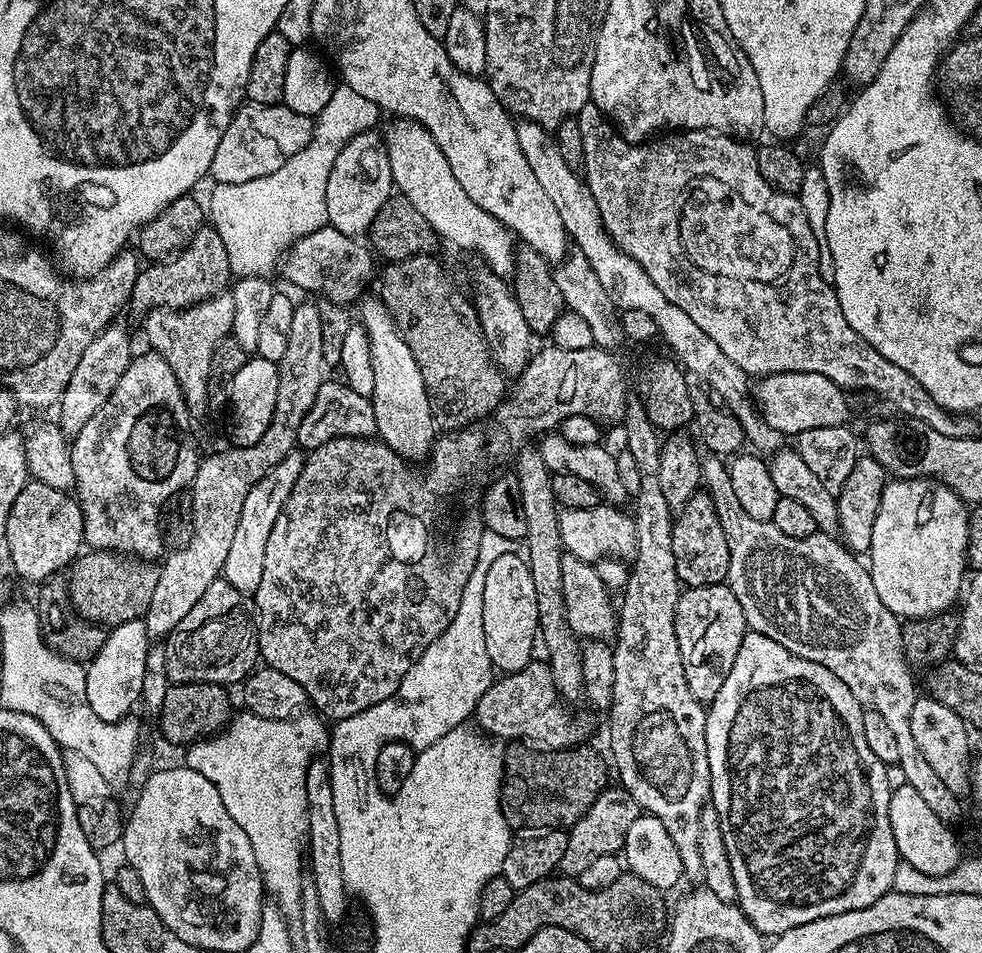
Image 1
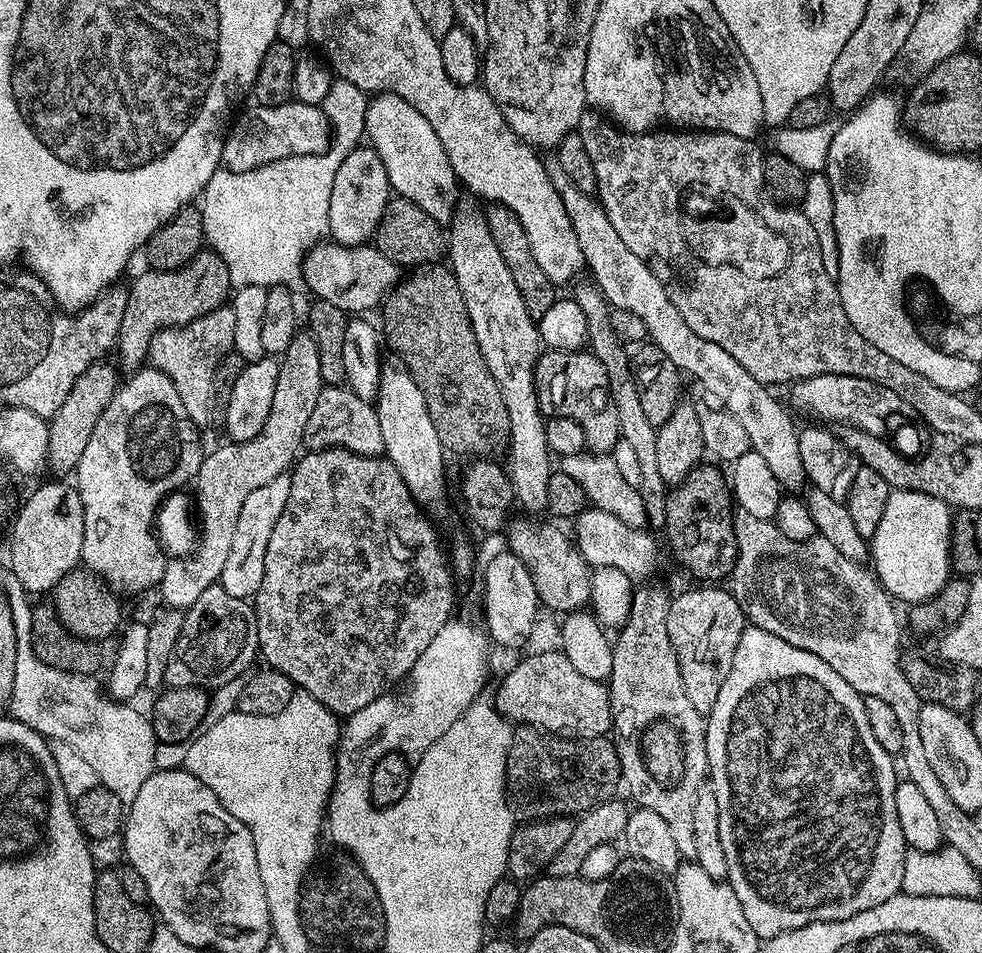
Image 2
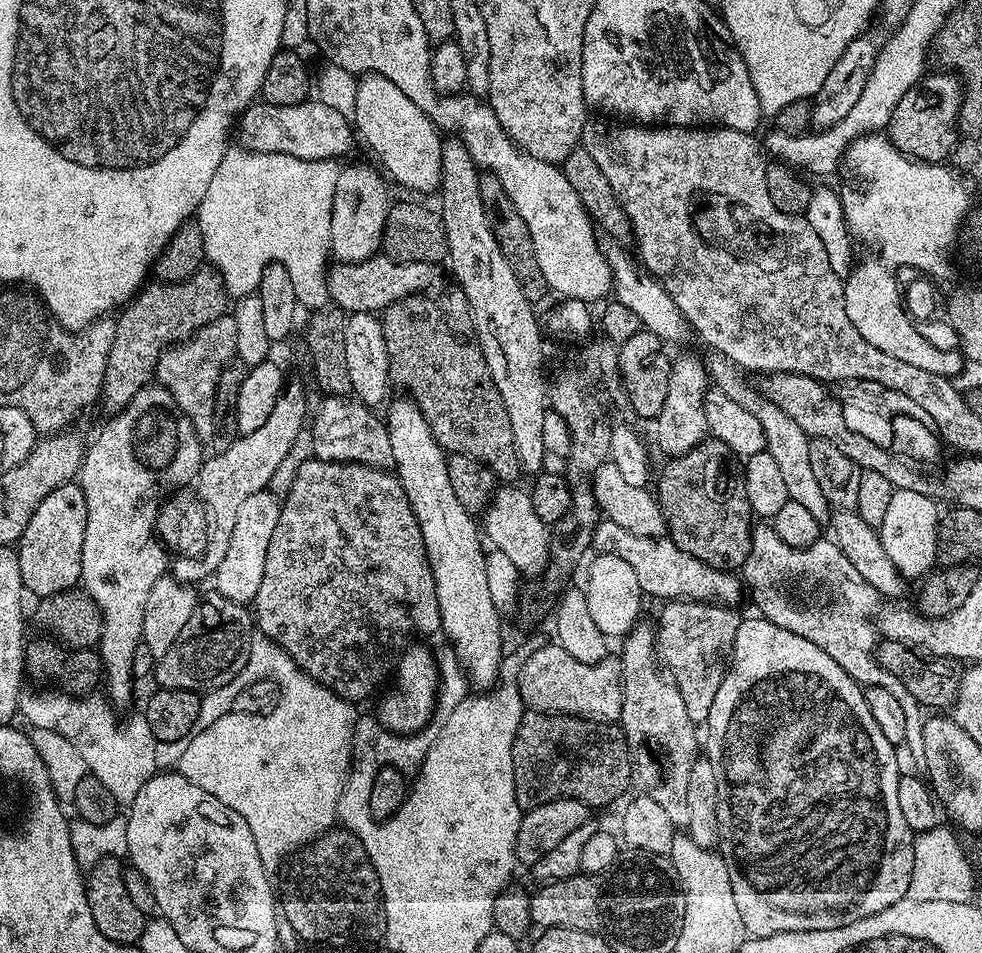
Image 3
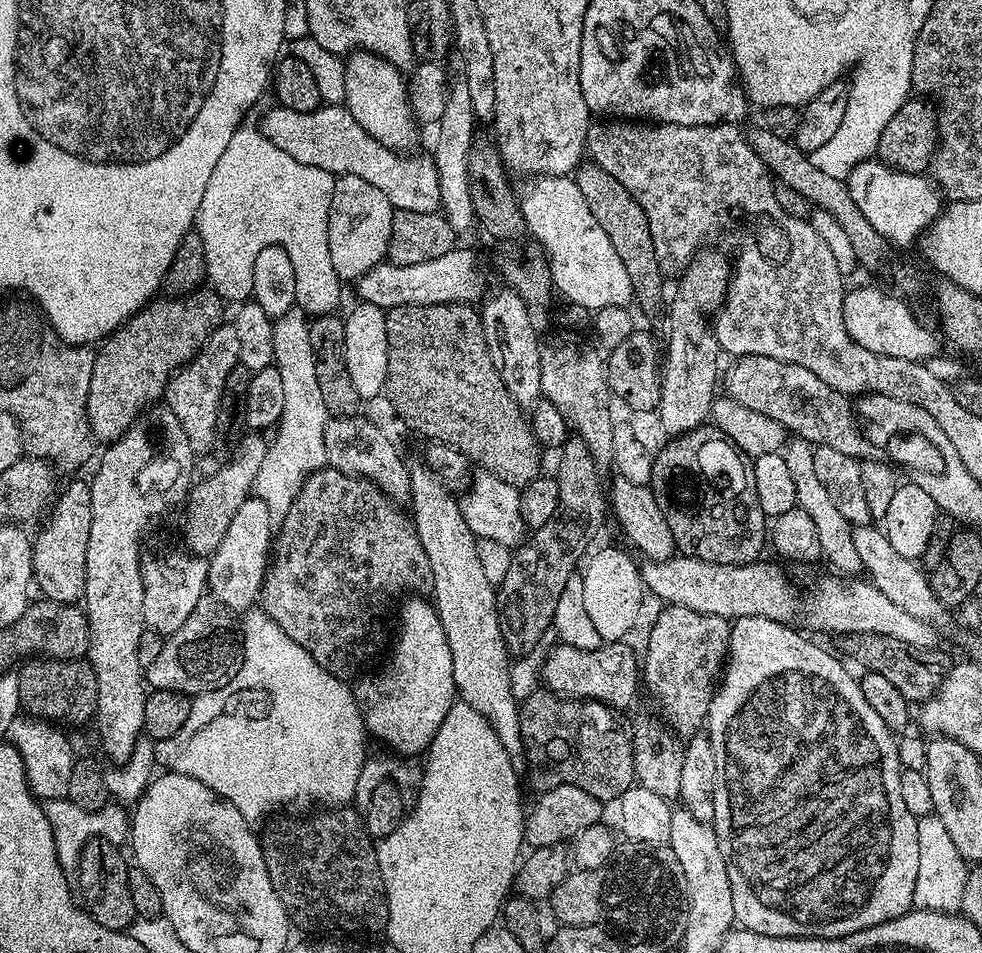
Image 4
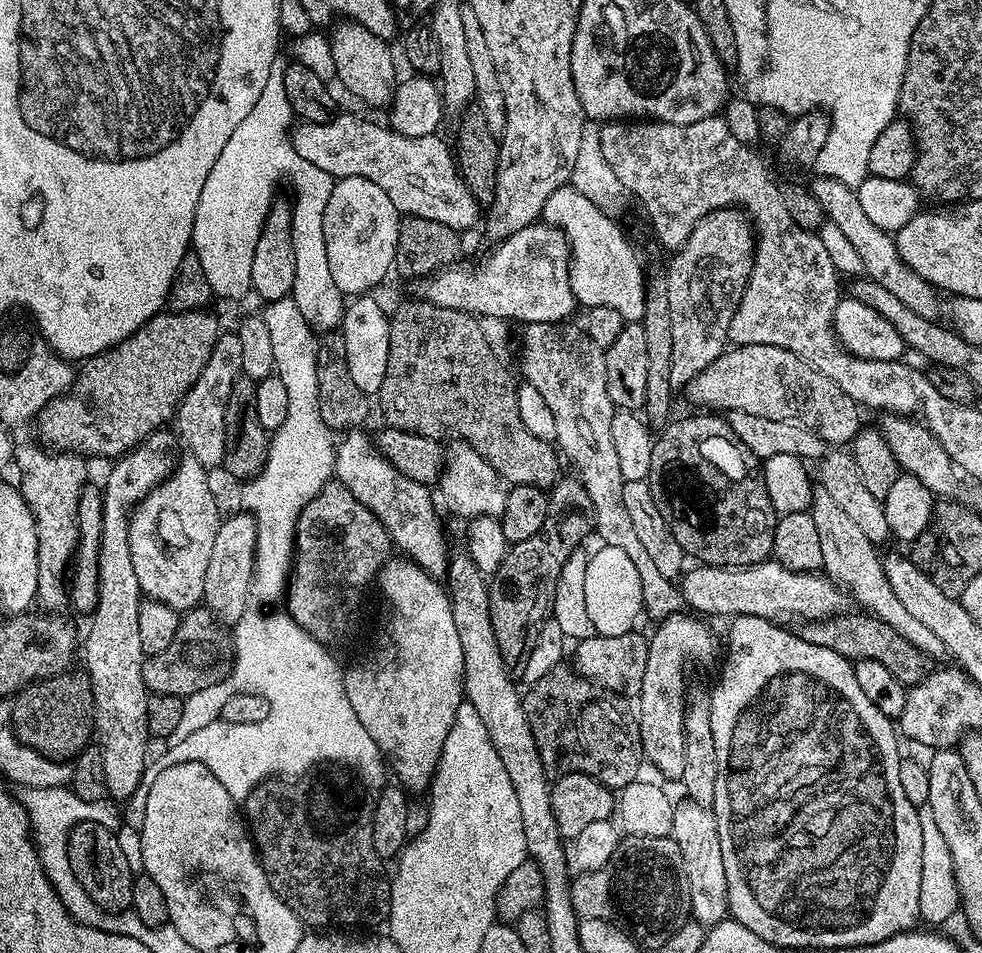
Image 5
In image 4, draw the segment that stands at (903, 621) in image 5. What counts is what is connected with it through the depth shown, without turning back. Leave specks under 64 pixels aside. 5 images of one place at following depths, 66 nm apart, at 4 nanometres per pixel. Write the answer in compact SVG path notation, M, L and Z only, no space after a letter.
M792 438L787 441L782 455L786 462L786 467L790 470L790 478L794 478L794 490L796 491L796 503L818 526L818 542L822 542L822 556L829 560L840 572L861 571L858 550L854 550L854 538L852 537L853 525L849 524L846 518L834 506L830 499L830 490L822 486L822 481L818 479L818 473L814 471L814 448L808 441L799 438Z

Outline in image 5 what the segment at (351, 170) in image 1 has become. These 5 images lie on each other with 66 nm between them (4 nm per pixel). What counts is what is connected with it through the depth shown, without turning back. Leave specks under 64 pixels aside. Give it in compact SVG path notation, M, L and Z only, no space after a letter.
M361 176L339 178L330 190L330 202L326 202L326 218L322 222L322 230L326 234L326 259L330 261L330 275L334 277L334 286L344 293L345 297L355 298L368 294L375 284L380 284L393 271L396 262L396 247L398 246L398 230L402 213L390 202L386 190L374 186Z

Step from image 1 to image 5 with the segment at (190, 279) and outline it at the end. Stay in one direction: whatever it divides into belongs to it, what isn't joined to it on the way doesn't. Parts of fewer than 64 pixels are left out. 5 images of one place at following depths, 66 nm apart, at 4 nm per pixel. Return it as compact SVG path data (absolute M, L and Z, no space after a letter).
M161 310L156 313L154 318L147 320L141 328L134 330L134 334L130 334L130 338L126 338L120 344L116 344L112 348L107 348L105 352L100 352L97 356L92 356L88 360L83 361L75 373L71 388L69 388L63 396L53 400L52 403L36 417L34 421L34 432L38 437L39 443L43 445L43 447L57 452L79 452L80 455L85 458L93 458L92 456L112 456L111 458L119 458L131 452L132 449L137 448L151 432L161 431L161 429L167 425L164 423L166 423L167 420L169 423L169 421L175 417L182 398L191 390L194 386L194 382L198 382L198 374L202 374L206 362L210 362L210 354L222 334L219 318L211 316L210 313L211 311L208 310L198 312Z

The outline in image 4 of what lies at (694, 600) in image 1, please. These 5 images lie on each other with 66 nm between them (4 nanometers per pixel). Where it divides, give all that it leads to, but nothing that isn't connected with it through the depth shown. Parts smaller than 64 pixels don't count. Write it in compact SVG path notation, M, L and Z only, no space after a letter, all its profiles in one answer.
M669 604L661 607L652 629L648 632L648 649L642 652L642 684L652 691L654 699L660 703L664 716L668 719L667 727L677 737L691 738L701 731L702 725L708 719L708 707L712 704L718 681L728 655L728 639L732 633L729 621L714 614L698 614L698 610L686 610L686 606Z

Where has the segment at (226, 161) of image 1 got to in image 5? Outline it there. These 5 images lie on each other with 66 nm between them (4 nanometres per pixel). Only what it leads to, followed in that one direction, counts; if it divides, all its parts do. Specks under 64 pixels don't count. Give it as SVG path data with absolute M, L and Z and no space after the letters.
M341 111L326 122L314 122L306 124L297 123L291 129L291 142L294 150L306 162L313 166L319 166L326 170L334 178L350 178L361 176L381 190L386 190L390 202L394 202L396 209L404 216L417 216L418 218L430 218L434 222L442 222L442 226L450 226L457 230L472 228L482 216L481 205L474 198L474 194L468 188L463 177L458 171L458 161L453 149L444 140L439 140L439 135L426 137L406 137L393 132L383 124L375 124L372 120L363 120L360 116L351 116L350 113Z

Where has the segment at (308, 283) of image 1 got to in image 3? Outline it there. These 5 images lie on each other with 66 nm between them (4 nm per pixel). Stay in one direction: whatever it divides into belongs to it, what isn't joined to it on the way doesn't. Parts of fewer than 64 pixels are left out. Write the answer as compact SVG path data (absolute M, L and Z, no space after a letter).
M377 254L366 258L362 262L353 264L333 263L328 268L328 299L337 308L343 308L345 313L370 312L375 314L383 313L384 309L390 307L407 296L427 293L440 280L440 264L430 262L394 262L388 256Z

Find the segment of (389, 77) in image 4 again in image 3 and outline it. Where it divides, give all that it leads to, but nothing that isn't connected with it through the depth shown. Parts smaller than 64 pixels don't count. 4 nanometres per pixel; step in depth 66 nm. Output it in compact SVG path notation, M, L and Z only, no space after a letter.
M363 75L357 81L356 90L355 114L352 117L355 131L380 158L387 170L385 173L410 190L437 191L441 180L443 141L429 116L414 105L394 82L381 75Z

